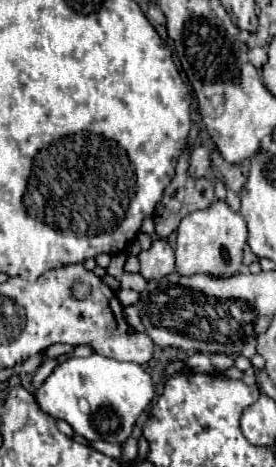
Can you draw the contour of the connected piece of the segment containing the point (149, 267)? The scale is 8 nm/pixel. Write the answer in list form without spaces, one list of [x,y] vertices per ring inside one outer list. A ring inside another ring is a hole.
[[[158,239],[152,243],[152,247],[148,251],[142,251],[138,255],[140,259],[140,275],[146,281],[154,281],[154,279],[164,279],[166,275],[174,273],[174,251],[172,245],[164,239]]]

